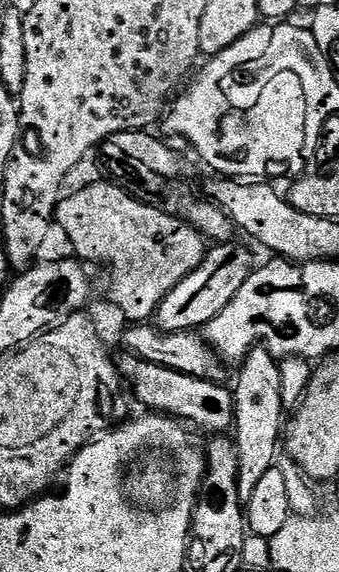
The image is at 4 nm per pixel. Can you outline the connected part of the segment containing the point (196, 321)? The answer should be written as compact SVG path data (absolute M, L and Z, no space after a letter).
M219 243L208 248L207 256L192 273L159 304L157 325L163 333L186 333L188 331L202 330L214 317L221 315L225 307L241 291L245 279L253 271L251 265L251 253L243 245L231 245L232 243Z

